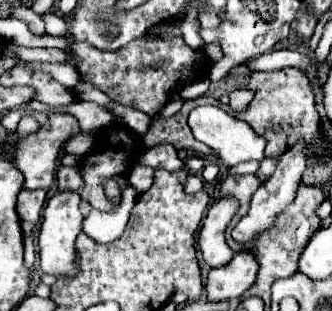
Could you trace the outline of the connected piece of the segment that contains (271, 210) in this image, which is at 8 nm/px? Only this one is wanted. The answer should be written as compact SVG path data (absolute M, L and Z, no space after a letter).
M303 141L297 143L292 149L288 149L280 159L280 162L276 168L276 171L270 175L270 179L266 183L260 185L260 189L252 195L252 201L250 201L250 209L248 213L236 223L236 227L232 229L232 237L236 241L250 241L256 233L260 233L262 229L266 229L268 225L272 225L274 217L278 213L282 213L286 209L288 203L294 201L300 185L300 177L304 173L304 169L307 168L307 155L306 144Z

